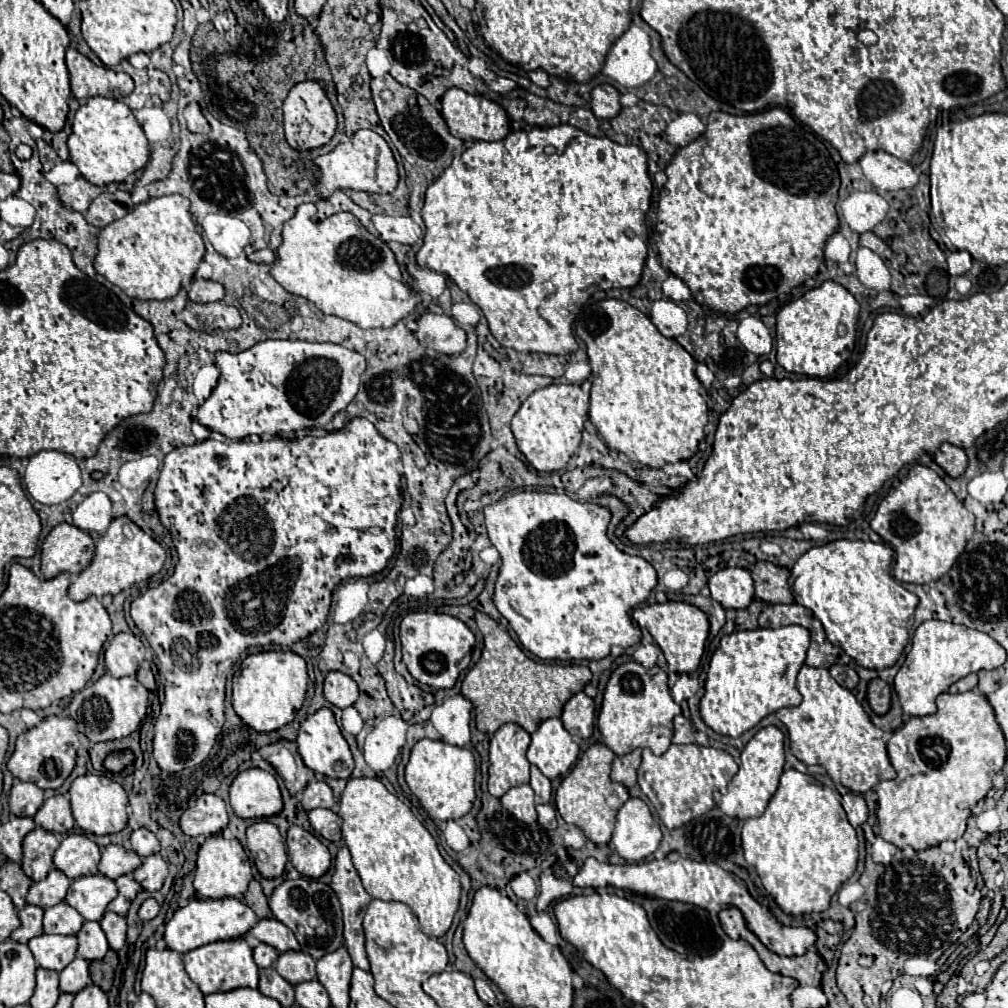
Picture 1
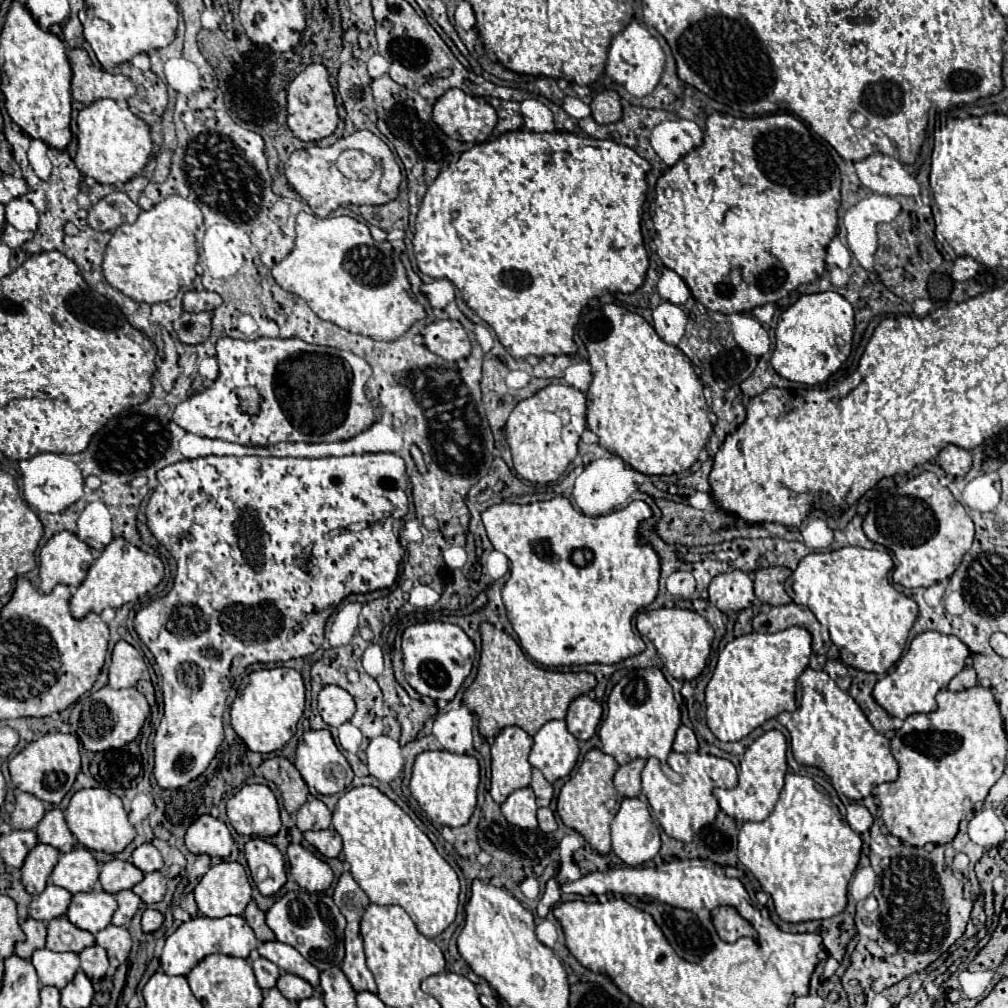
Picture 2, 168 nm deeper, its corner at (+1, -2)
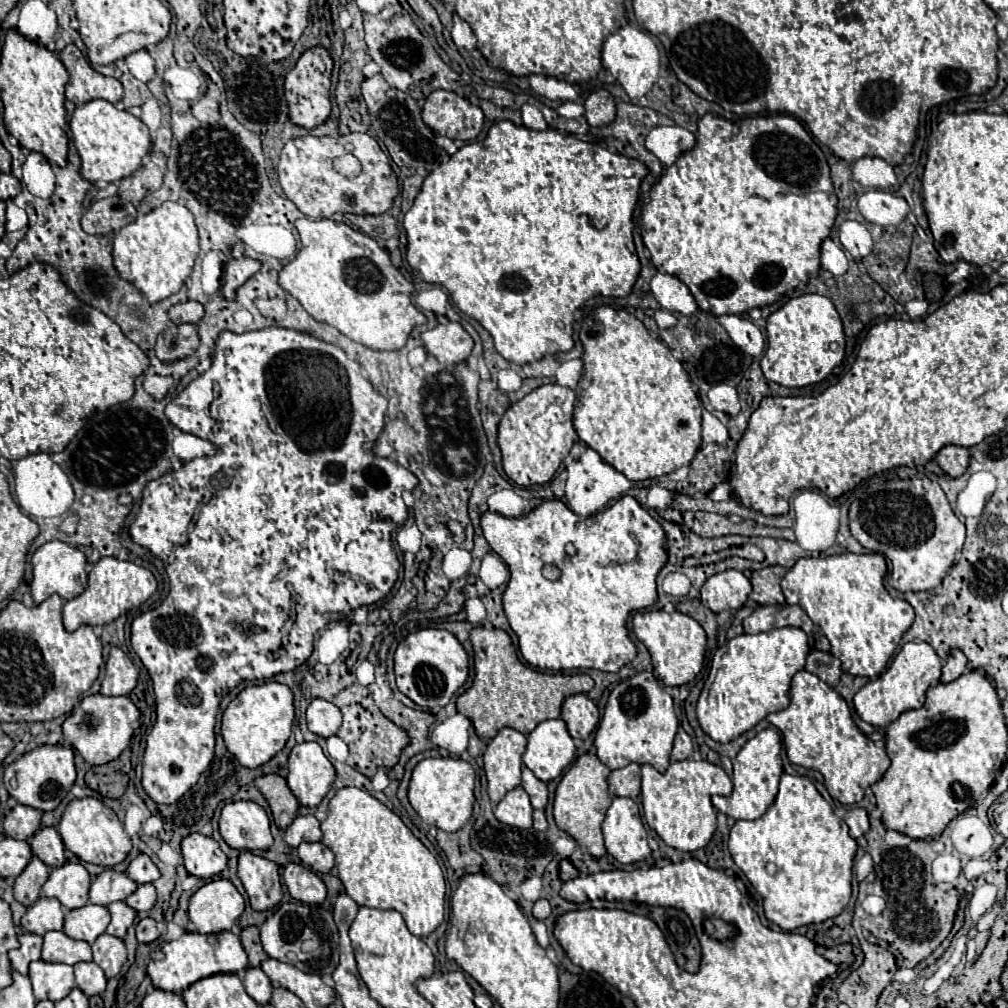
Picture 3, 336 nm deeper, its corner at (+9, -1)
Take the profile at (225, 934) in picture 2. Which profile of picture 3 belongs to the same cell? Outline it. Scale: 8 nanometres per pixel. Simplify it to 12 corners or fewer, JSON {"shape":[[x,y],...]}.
{"shape":[[185,932],[147,974],[181,994],[213,972],[249,966],[239,936]]}

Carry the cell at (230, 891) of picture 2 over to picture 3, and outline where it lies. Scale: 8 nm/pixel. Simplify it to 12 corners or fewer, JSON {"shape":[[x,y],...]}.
{"shape":[[213,878],[189,900],[201,934],[231,930],[245,898]]}

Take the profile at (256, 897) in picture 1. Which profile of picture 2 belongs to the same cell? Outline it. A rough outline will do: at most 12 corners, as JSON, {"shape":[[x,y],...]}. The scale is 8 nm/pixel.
{"shape":[[247,905],[243,917],[259,941],[273,941],[273,931],[265,923],[265,913]]}

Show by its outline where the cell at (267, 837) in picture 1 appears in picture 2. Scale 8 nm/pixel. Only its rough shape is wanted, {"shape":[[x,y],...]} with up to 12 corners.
{"shape":[[259,837],[245,845],[253,883],[263,897],[287,881],[279,849]]}

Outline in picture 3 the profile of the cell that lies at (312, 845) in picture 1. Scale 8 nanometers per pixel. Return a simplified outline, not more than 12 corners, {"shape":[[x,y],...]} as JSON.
{"shape":[[289,862],[283,880],[303,904],[321,904],[327,888],[321,876]]}

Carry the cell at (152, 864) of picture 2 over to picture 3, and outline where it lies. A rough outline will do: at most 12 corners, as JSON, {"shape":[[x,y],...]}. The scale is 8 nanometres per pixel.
{"shape":[[147,854],[129,862],[127,876],[137,884],[159,878],[159,868]]}

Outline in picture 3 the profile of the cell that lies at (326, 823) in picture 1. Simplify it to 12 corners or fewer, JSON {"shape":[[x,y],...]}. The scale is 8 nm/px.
{"shape":[[301,842],[301,862],[315,872],[329,872],[333,852],[323,842]]}

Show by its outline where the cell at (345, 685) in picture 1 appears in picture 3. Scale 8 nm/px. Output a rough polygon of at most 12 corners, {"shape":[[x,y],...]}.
{"shape":[[325,698],[307,708],[309,730],[323,738],[337,734],[341,710]]}

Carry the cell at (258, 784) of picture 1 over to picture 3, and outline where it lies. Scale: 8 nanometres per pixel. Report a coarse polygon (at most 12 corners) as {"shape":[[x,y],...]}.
{"shape":[[253,800],[225,804],[219,832],[237,850],[273,844]]}

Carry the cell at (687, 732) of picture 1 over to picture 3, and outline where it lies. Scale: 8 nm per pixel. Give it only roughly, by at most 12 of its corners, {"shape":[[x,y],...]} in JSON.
{"shape":[[683,728],[675,736],[671,760],[693,758],[693,742]]}

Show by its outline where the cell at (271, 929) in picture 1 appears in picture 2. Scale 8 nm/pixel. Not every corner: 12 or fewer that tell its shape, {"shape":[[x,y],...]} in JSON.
{"shape":[[269,941],[259,955],[293,973],[321,993],[319,969],[291,945]]}

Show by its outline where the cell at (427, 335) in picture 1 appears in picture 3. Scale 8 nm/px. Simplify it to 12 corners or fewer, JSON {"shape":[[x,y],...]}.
{"shape":[[459,322],[423,332],[425,350],[443,364],[463,362],[473,350]]}

